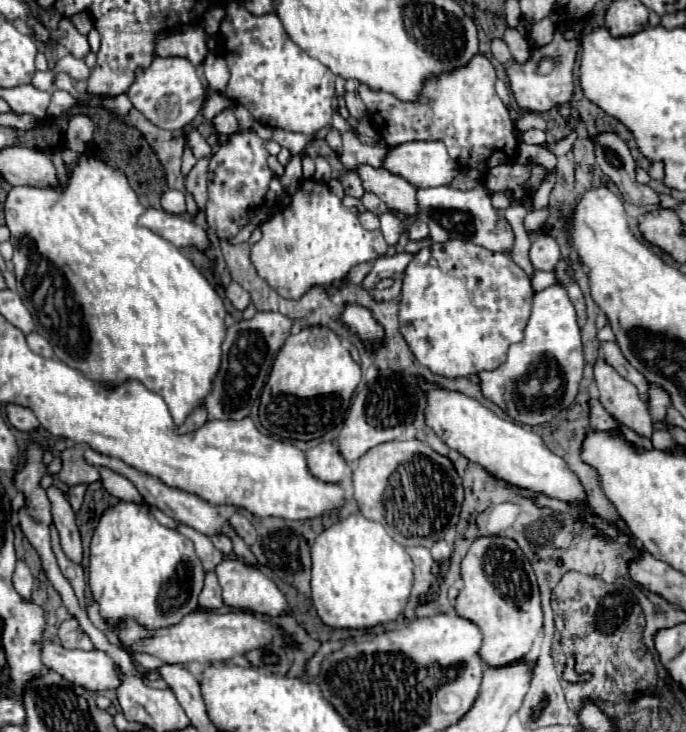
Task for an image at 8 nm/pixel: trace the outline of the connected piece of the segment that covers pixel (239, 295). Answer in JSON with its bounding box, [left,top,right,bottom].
[227,283,249,311]

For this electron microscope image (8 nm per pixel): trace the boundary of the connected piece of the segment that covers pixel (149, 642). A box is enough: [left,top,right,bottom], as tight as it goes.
[117,611,283,665]

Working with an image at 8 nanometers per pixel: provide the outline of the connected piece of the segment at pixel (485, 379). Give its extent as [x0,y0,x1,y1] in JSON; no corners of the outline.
[479,285,583,425]

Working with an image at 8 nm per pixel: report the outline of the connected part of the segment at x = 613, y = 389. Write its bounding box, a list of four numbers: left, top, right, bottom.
[593,359,651,437]

